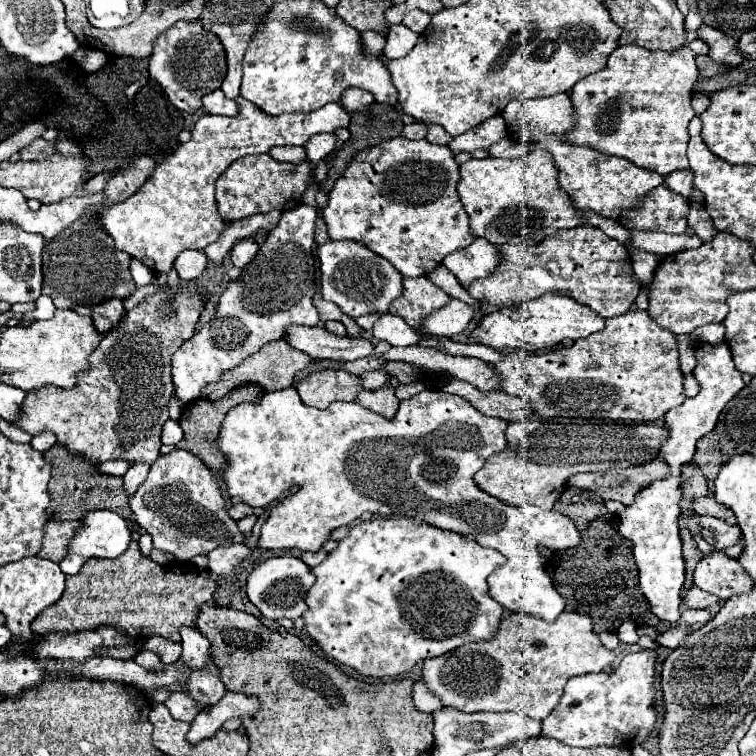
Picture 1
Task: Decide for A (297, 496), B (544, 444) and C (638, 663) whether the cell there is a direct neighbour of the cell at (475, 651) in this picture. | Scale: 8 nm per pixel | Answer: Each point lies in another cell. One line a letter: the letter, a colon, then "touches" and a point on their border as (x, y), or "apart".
A: touches (539, 618)
B: apart
C: touches (562, 693)

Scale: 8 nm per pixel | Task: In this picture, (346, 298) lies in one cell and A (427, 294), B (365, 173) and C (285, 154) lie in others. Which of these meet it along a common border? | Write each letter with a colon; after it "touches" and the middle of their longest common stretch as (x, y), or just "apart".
A: touches (399, 296)
B: touches (372, 251)
C: apart

